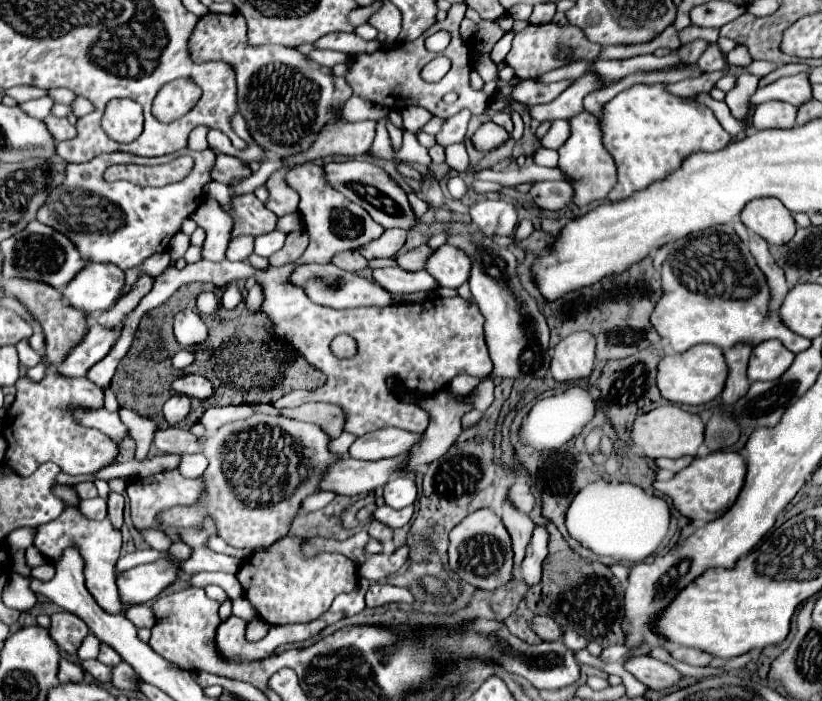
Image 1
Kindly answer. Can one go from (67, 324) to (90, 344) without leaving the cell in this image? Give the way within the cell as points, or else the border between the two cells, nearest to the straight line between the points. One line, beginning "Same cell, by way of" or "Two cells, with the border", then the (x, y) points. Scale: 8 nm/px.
Two cells, with the border (53, 367), (60, 365), (65, 360), (65, 357), (68, 355), (68, 352), (83, 338), (83, 335), (85, 335), (88, 327)

